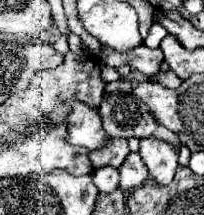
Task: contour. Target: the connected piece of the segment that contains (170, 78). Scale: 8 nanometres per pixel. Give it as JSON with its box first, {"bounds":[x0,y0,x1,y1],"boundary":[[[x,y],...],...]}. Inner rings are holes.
{"bounds":[156,70,182,88],"boundary":[[[172,70],[160,72],[158,76],[156,76],[156,81],[160,82],[162,86],[168,86],[168,88],[178,88],[178,86],[182,84],[182,80],[180,80]]]}

